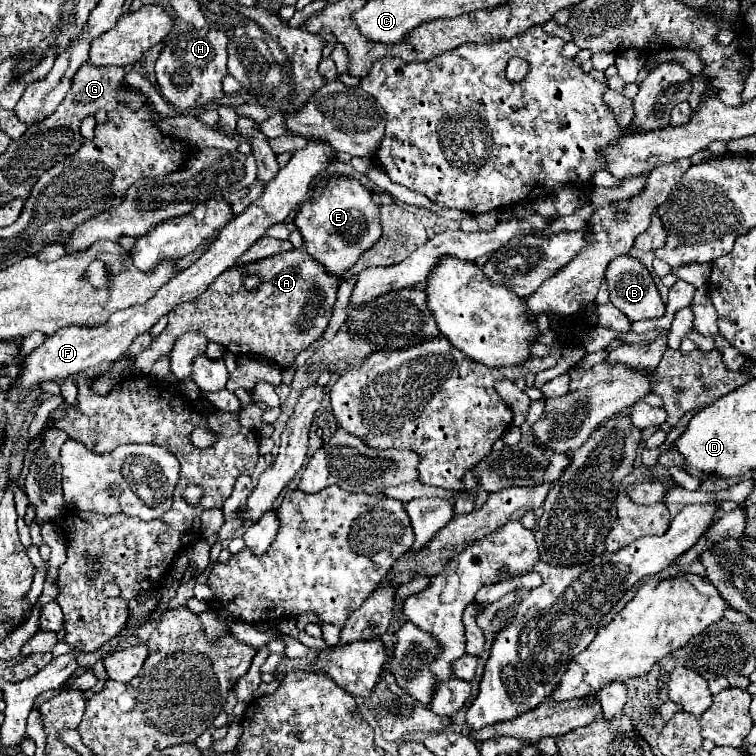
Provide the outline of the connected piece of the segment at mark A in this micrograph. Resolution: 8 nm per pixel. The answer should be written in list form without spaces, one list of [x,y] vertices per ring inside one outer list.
[[[291,250],[291,252],[267,256],[259,262],[235,264],[229,270],[225,270],[201,296],[197,296],[191,302],[175,306],[167,314],[167,320],[169,320],[167,328],[151,342],[151,346],[147,350],[143,350],[143,354],[139,354],[139,358],[135,360],[135,370],[139,374],[149,374],[151,366],[159,358],[171,356],[171,350],[173,350],[177,338],[187,332],[199,332],[199,334],[207,336],[209,340],[225,346],[235,356],[239,356],[239,354],[241,356],[261,356],[261,358],[277,362],[279,366],[289,366],[289,364],[293,364],[295,356],[301,350],[309,348],[327,328],[335,298],[337,298],[337,288],[339,288],[339,282],[335,278],[331,278],[331,274],[327,274],[323,270],[323,266],[319,266],[305,250]]]

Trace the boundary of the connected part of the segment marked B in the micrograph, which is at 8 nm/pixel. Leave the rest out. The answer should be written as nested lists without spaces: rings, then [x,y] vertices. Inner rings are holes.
[[[619,256],[607,266],[607,284],[609,284],[609,300],[631,320],[651,320],[651,318],[661,318],[665,314],[665,304],[655,288],[655,282],[647,268],[629,256]]]

